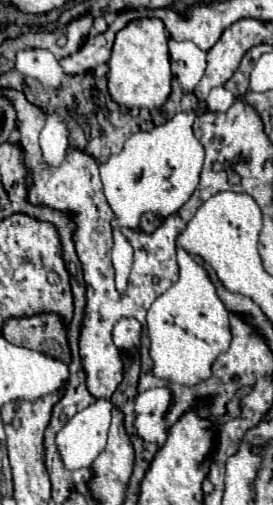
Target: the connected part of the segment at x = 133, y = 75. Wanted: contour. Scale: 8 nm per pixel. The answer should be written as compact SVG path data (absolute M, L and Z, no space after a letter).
M143 17L129 21L115 37L113 53L109 59L109 95L123 109L155 109L161 107L171 93L171 65L167 49L167 29L161 19Z

